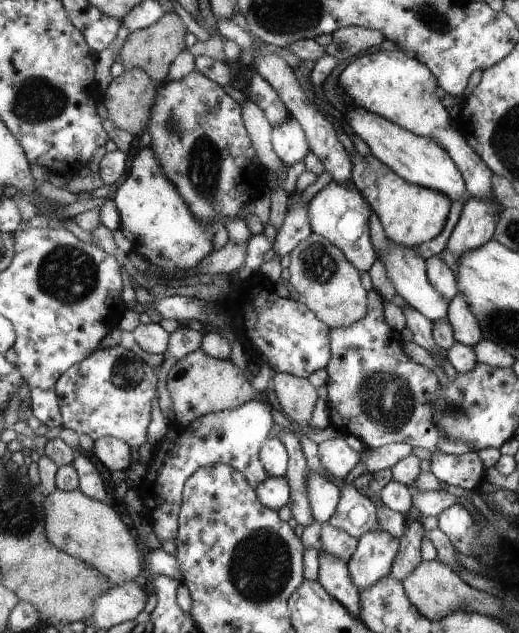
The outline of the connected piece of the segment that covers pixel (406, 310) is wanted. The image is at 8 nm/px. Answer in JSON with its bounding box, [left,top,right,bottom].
[402,303,447,369]

